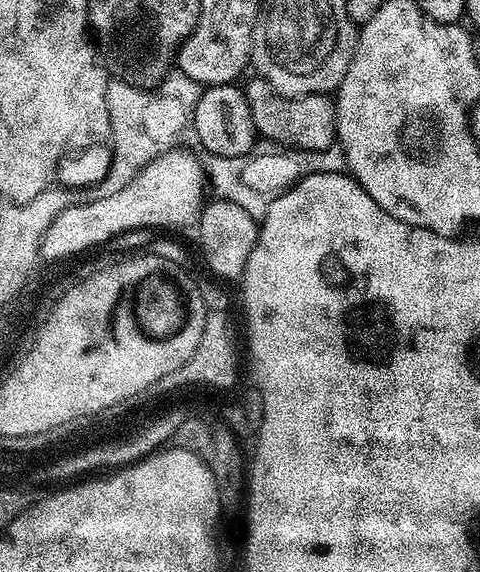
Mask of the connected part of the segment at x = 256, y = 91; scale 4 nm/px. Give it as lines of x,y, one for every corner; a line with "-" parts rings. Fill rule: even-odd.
251,77
252,80
244,86
244,93
248,100
248,108
252,108
252,120
255,131
262,134
267,143
276,146
288,146
292,150
327,150
335,145
338,132
338,112
336,102
330,94
309,94
303,98
285,98
278,94
270,85
260,77

